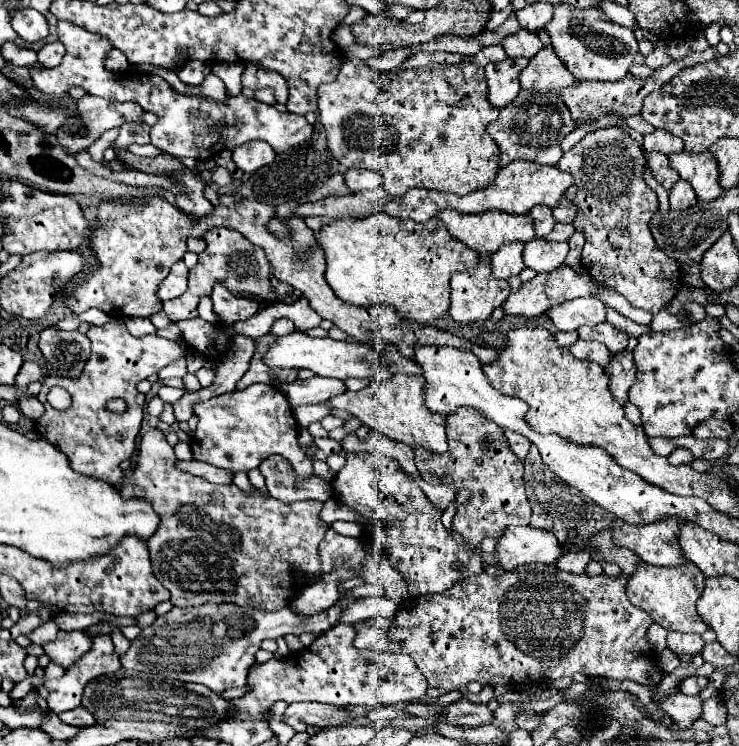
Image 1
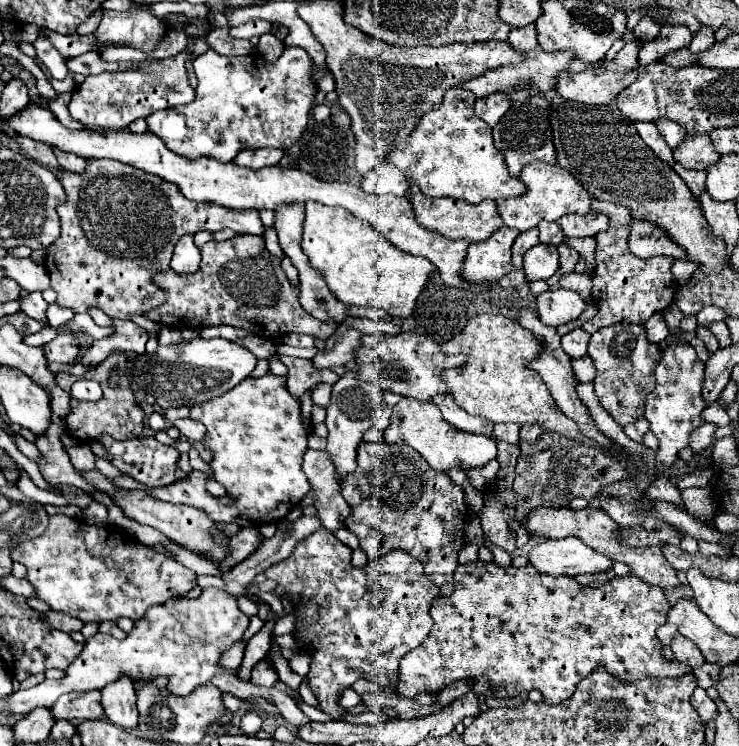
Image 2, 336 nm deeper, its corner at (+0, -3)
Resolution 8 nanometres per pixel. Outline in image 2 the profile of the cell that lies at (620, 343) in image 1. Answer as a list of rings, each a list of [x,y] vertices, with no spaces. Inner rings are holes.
[[[609,325],[599,329],[591,335],[589,341],[589,357],[595,361],[597,377],[595,377],[595,395],[599,397],[599,403],[613,415],[613,419],[625,427],[631,423],[631,419],[637,419],[643,415],[643,399],[647,391],[651,391],[651,379],[653,367],[659,361],[659,347],[655,343],[649,343],[645,337],[643,325]]]

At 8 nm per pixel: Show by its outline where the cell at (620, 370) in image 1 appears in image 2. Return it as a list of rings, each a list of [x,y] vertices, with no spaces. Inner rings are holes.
[[[635,419],[633,423],[629,423],[627,427],[623,427],[623,431],[625,431],[625,435],[629,437],[629,439],[633,439],[633,441],[637,441],[637,443],[641,443],[643,441],[643,435],[645,435],[645,431],[649,429],[649,423],[647,423],[647,419]]]

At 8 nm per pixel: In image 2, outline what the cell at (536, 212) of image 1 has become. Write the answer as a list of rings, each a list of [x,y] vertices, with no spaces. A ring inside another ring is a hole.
[[[543,221],[543,223],[537,225],[537,229],[539,229],[539,243],[559,245],[563,241],[563,237],[565,237],[555,221]]]

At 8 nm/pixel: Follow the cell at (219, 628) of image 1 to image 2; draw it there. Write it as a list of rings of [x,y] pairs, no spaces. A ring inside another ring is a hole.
[[[209,587],[197,599],[169,599],[159,607],[151,607],[123,641],[105,633],[87,639],[81,655],[71,663],[63,679],[45,679],[33,689],[15,691],[7,699],[7,711],[29,713],[35,707],[51,707],[63,693],[103,689],[121,677],[131,677],[133,681],[167,677],[167,689],[173,695],[189,695],[199,685],[211,683],[215,675],[229,673],[239,677],[239,669],[223,667],[221,657],[243,639],[247,627],[249,617],[237,607],[237,599],[221,589]]]

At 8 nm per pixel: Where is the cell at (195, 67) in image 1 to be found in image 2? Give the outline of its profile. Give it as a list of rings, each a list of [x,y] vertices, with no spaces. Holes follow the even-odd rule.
[[[199,35],[189,45],[177,57],[155,61],[151,65],[139,67],[137,71],[101,73],[101,75],[85,77],[85,81],[73,91],[73,97],[69,103],[69,111],[71,111],[73,119],[77,119],[79,123],[83,123],[87,127],[125,129],[131,121],[135,121],[139,117],[147,117],[149,113],[155,113],[159,109],[169,109],[169,107],[191,103],[195,99],[195,91],[189,85],[185,63],[190,54],[194,54],[196,57],[209,49],[207,35]]]

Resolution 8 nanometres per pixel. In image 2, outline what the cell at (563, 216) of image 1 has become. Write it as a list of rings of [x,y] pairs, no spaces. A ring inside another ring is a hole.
[[[587,213],[587,215],[563,215],[557,225],[569,237],[593,237],[599,231],[607,231],[609,219],[601,213]]]

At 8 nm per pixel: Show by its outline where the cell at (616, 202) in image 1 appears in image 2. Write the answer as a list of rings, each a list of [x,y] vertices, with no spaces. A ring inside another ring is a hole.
[[[591,199],[591,209],[601,211],[609,217],[609,229],[605,233],[597,233],[597,249],[595,249],[595,271],[593,271],[593,301],[597,303],[597,315],[583,325],[585,331],[595,333],[601,327],[615,323],[645,323],[651,315],[663,313],[675,297],[675,279],[671,273],[673,259],[671,257],[653,257],[639,259],[629,251],[629,229],[635,221],[627,207]]]

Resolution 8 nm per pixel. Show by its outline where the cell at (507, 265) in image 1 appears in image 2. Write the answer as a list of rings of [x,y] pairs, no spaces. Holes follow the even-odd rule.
[[[529,229],[527,233],[519,233],[519,237],[513,243],[513,267],[515,269],[523,269],[523,255],[527,249],[531,249],[533,245],[537,245],[537,229]]]

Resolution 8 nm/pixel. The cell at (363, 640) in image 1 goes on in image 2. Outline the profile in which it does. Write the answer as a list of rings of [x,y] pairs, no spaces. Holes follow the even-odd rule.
[[[323,529],[299,541],[299,545],[283,563],[277,563],[271,567],[271,571],[267,571],[267,577],[279,583],[275,593],[279,597],[289,597],[295,605],[295,635],[301,641],[299,645],[305,645],[305,649],[311,653],[311,669],[307,675],[309,685],[319,699],[321,711],[333,717],[345,715],[345,709],[341,709],[337,703],[337,695],[345,687],[353,685],[359,677],[371,679],[379,685],[395,687],[399,661],[407,651],[419,647],[427,639],[427,633],[433,627],[429,607],[433,599],[439,597],[439,589],[435,583],[431,583],[431,579],[427,579],[423,565],[405,551],[391,551],[379,561],[368,562],[362,569],[355,569],[349,559],[351,549],[337,541],[329,529]]]

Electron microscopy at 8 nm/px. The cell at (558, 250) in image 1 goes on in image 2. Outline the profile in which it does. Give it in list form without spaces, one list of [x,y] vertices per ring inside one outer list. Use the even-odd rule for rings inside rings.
[[[535,245],[523,257],[523,269],[527,281],[549,279],[559,269],[559,255],[555,245]]]

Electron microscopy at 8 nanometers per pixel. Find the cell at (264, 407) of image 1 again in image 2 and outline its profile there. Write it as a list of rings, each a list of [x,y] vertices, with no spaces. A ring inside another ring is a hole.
[[[273,373],[259,379],[247,377],[221,397],[209,399],[199,407],[191,407],[191,419],[197,419],[207,427],[201,443],[213,455],[209,461],[211,475],[193,469],[187,477],[167,487],[155,487],[149,493],[169,503],[199,507],[207,511],[211,519],[223,523],[247,519],[255,525],[263,525],[285,519],[311,489],[311,483],[301,469],[301,457],[307,449],[307,431],[301,423],[301,405],[289,395],[285,385],[287,379]],[[209,479],[221,483],[233,503],[225,505],[219,497],[211,495],[205,487]]]

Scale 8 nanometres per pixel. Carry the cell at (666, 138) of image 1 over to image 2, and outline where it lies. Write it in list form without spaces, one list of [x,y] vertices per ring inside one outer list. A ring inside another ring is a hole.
[[[693,135],[673,149],[673,157],[687,169],[705,169],[707,165],[719,161],[721,155],[711,147],[709,135]]]

